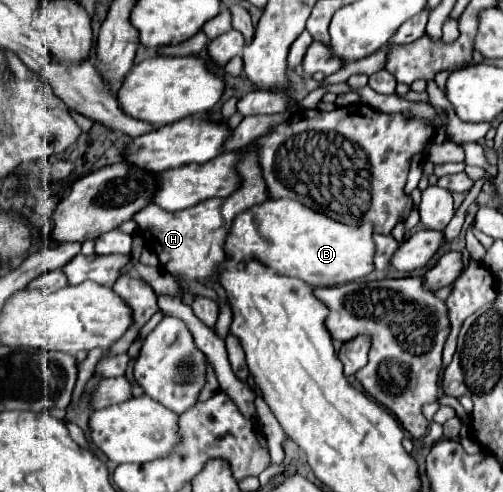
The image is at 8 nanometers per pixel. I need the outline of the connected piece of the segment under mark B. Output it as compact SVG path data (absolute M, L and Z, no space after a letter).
M266 200L234 218L224 240L224 254L228 258L238 258L238 264L244 268L250 268L252 262L260 262L280 276L300 278L314 288L338 286L364 279L374 270L372 224L348 226L296 200Z

